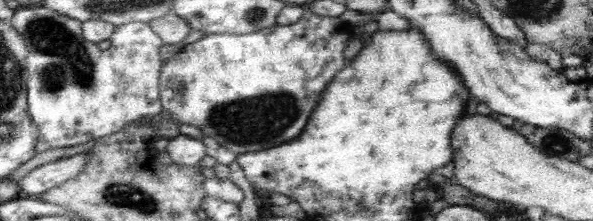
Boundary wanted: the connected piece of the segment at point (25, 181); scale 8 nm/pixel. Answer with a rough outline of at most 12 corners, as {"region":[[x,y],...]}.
{"region":[[87,153],[37,167],[16,183],[37,197],[79,172]]}

